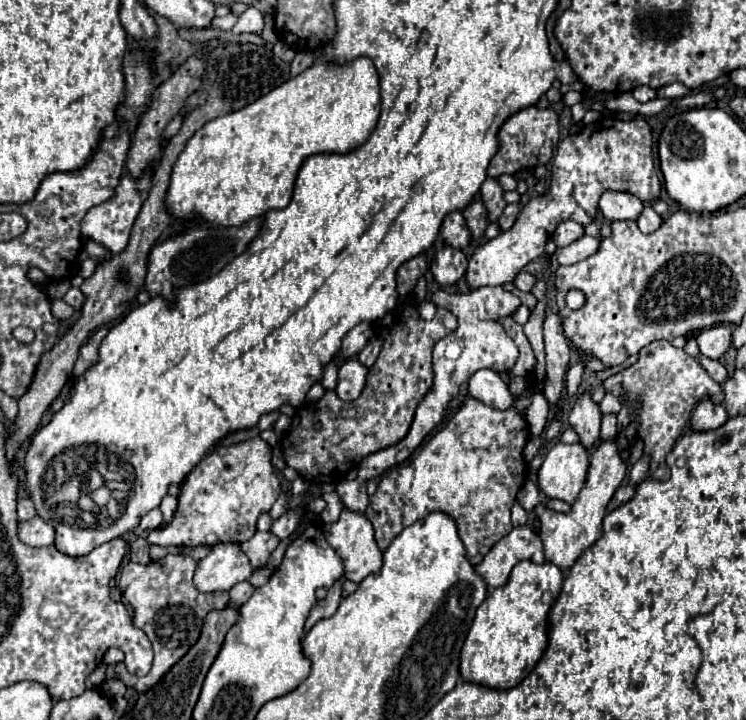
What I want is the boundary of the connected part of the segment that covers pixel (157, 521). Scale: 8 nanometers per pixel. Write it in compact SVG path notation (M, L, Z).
M154 508L154 510L150 510L142 520L140 520L140 528L144 530L144 532L150 532L150 530L156 530L158 526L162 526L164 524L164 516L162 516L162 512L160 512L160 508Z

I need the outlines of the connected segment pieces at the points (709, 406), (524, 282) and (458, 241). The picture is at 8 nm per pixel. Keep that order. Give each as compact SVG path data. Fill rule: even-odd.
M704 398L694 410L690 426L692 426L692 430L700 430L700 432L702 430L714 430L714 428L722 426L726 420L728 420L726 408L722 404L712 402L710 398Z
M520 272L518 278L514 280L514 284L516 284L516 288L522 290L522 292L532 292L532 288L534 288L534 284L536 284L536 276L530 274L530 272Z
M450 212L440 228L442 238L454 246L454 248L466 248L470 242L470 230L466 228L466 220L462 216L462 212Z

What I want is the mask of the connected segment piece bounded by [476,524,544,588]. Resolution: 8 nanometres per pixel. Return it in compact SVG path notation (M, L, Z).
M526 524L516 526L502 540L498 540L484 560L476 566L476 572L484 576L490 588L504 586L514 564L522 560L534 560L534 564L544 562L544 550L540 536Z

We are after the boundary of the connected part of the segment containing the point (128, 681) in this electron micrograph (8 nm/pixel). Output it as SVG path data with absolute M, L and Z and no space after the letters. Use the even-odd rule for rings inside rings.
M168 554L162 560L150 562L146 566L128 562L122 568L120 576L120 590L122 598L128 600L128 604L134 610L132 624L148 636L154 648L154 662L152 670L142 676L130 676L124 664L116 664L116 678L122 680L128 688L134 688L138 692L150 690L158 680L170 672L170 668L198 642L198 636L202 632L202 624L206 620L206 614L212 610L222 610L228 606L228 592L212 592L212 594L202 594L194 588L194 570L198 562L192 556L184 554ZM138 682L138 688L136 688Z

